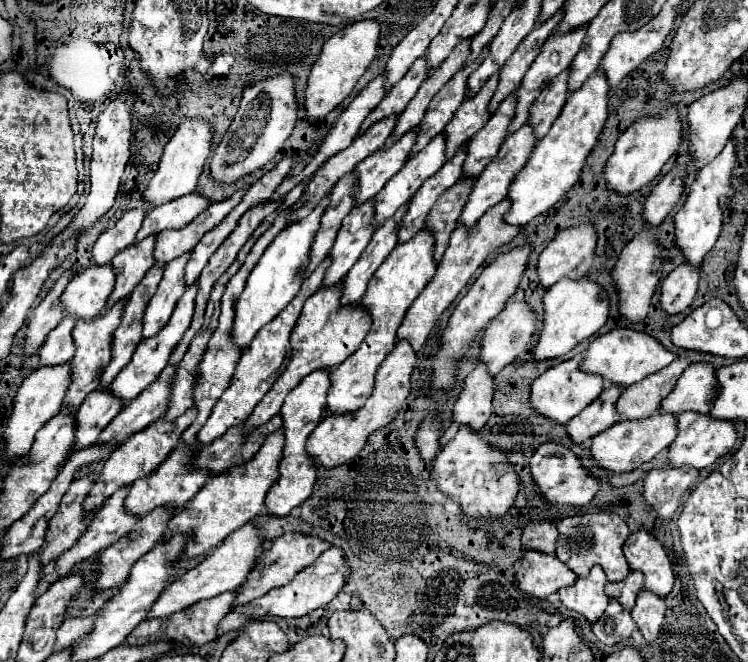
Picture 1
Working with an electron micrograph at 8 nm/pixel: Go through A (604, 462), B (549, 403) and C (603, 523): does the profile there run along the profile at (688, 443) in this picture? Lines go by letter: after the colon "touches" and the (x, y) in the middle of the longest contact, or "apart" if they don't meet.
A: touches (676, 431)
B: apart
C: apart

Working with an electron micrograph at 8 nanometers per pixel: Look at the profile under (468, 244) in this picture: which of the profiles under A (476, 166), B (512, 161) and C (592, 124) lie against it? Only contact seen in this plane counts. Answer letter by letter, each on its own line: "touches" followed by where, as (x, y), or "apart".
A: apart
B: touches (482, 214)
C: touches (506, 212)

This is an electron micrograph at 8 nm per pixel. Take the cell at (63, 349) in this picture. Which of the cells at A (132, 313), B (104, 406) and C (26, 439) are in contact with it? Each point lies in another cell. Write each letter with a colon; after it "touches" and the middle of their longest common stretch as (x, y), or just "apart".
A: apart
B: apart
C: touches (53, 366)

